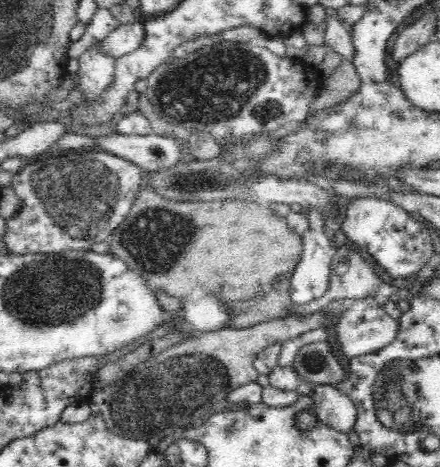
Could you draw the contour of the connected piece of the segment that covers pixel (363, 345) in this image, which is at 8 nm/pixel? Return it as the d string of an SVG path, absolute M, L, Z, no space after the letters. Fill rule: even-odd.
M375 295L356 299L353 305L344 311L343 317L336 322L337 340L343 351L342 353L347 357L370 355L395 341L399 329L399 318L391 317L387 310L379 304L379 300L379 297Z

